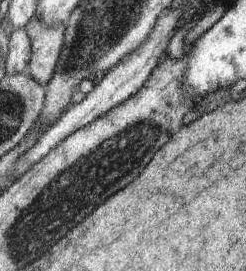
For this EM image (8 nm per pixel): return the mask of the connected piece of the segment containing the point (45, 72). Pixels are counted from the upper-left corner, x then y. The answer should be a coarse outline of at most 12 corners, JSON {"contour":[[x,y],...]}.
{"contour":[[37,16],[25,26],[31,42],[27,72],[46,87],[63,48],[63,24]]}

